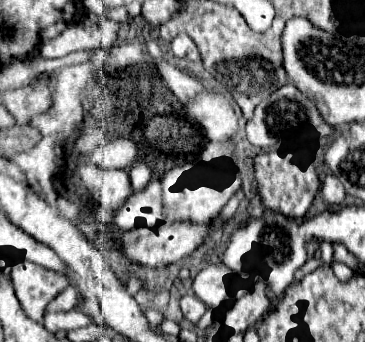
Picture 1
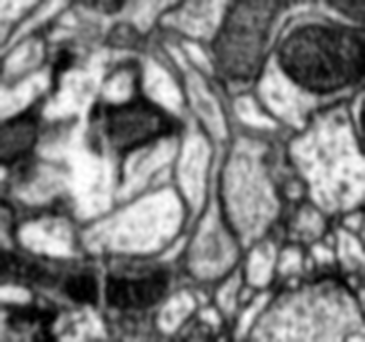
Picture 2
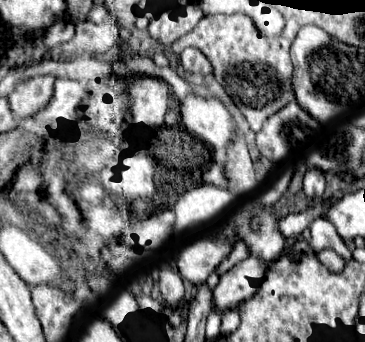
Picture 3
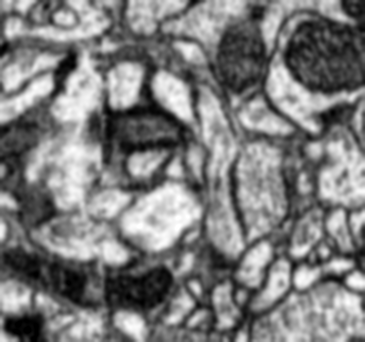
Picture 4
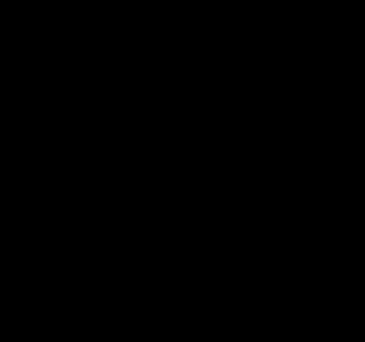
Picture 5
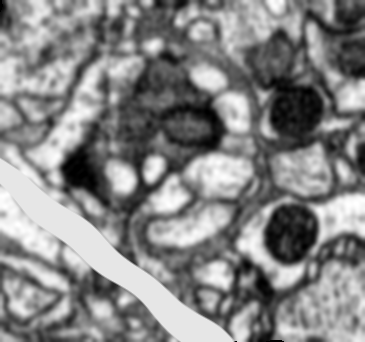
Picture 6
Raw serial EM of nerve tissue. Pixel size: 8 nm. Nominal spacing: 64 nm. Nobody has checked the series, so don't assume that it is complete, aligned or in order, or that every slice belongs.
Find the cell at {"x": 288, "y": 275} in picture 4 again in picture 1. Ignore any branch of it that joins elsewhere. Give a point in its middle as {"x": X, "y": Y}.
{"x": 254, "y": 304}

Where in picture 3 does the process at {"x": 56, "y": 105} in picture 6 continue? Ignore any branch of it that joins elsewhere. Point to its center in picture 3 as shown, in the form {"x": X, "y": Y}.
{"x": 35, "y": 94}

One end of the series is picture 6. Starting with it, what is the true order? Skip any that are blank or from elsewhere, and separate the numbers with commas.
6, 1, 3, 4, 2

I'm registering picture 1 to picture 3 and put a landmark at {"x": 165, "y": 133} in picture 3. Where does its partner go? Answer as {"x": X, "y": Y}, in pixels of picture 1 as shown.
{"x": 151, "y": 118}

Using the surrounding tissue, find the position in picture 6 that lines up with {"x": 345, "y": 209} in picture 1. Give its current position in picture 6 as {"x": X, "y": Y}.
{"x": 358, "y": 197}

